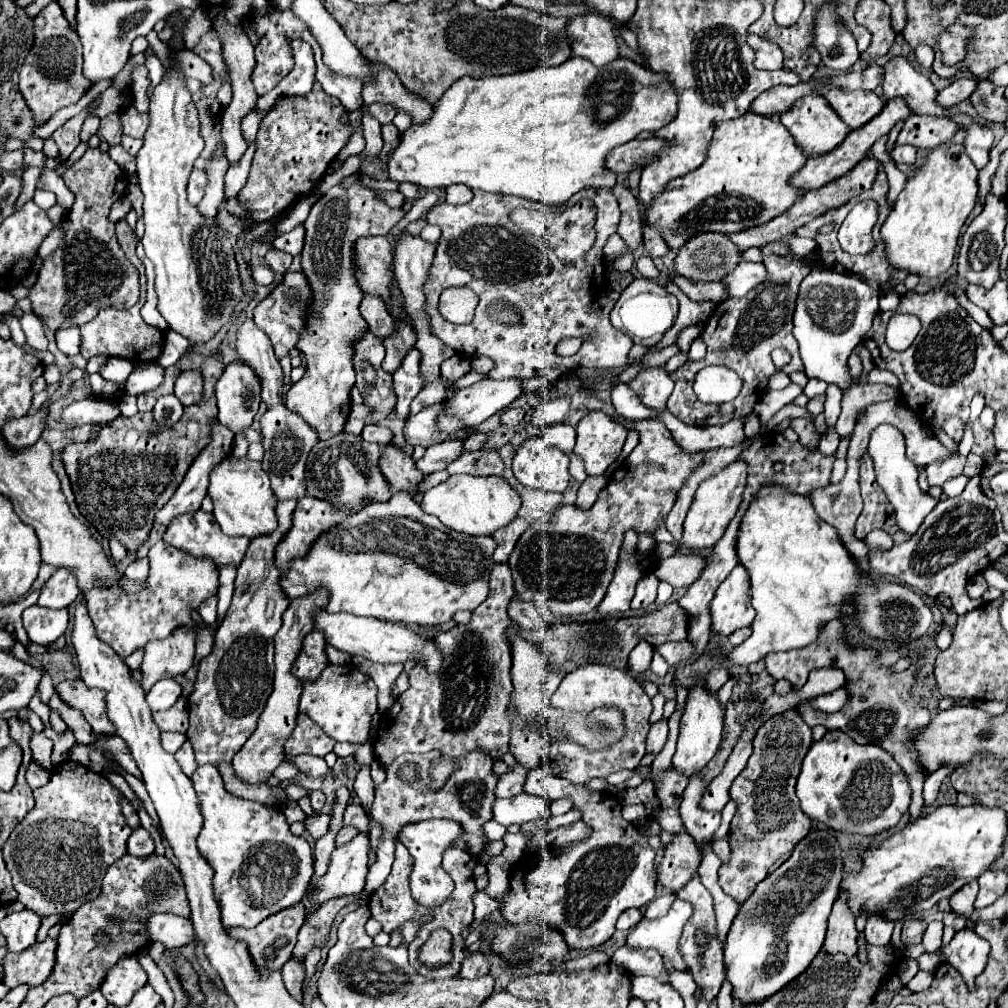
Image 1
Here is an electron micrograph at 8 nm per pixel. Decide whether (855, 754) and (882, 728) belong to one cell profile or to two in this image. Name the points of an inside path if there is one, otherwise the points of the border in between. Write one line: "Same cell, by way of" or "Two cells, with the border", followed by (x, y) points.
Two cells, with the border (829, 731), (839, 730), (847, 734), (858, 744), (875, 744), (889, 752), (902, 767), (909, 780), (912, 789), (909, 811)

